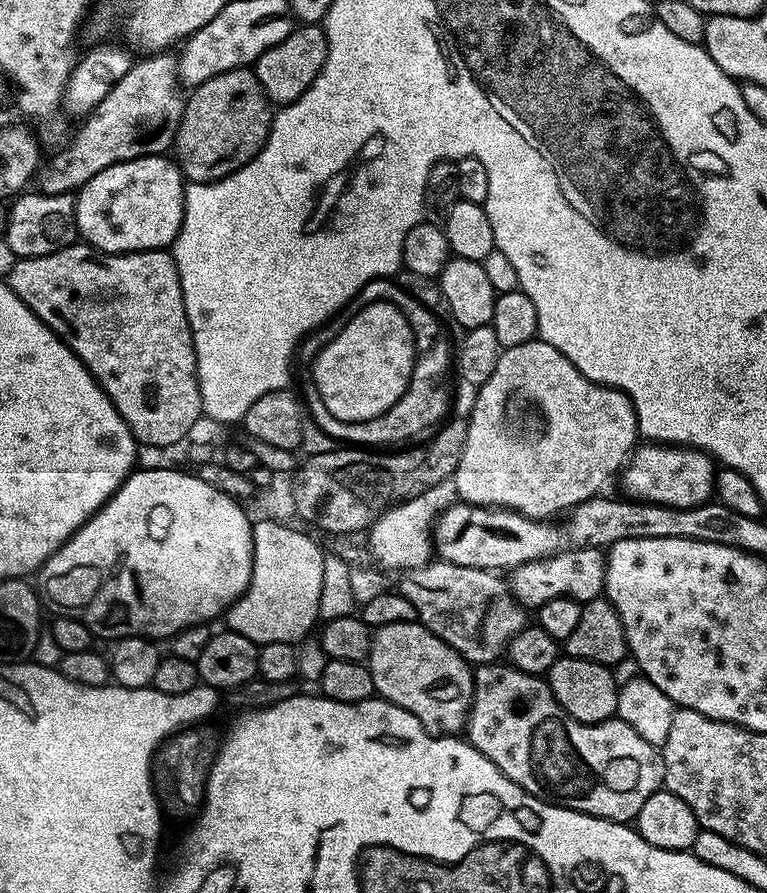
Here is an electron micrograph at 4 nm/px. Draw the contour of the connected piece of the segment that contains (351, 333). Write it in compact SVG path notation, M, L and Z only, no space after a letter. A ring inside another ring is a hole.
M384 300L372 301L343 322L344 329L317 354L310 383L334 418L342 422L366 422L378 418L378 414L386 414L406 394L416 361L414 334L402 310Z

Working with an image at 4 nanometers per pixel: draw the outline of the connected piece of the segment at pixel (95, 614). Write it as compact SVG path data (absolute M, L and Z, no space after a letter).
M142 468L133 471L131 476L124 479L119 490L67 542L62 544L57 552L50 554L50 558L40 567L38 573L39 595L47 603L49 600L57 608L55 611L59 615L69 616L78 622L87 624L93 637L105 636L108 642L122 640L126 636L144 636L147 640L157 642L163 642L164 639L167 641L190 626L208 624L215 616L223 617L250 586L252 563L254 562L254 542L252 541L254 524L249 513L244 513L243 506L245 505L239 499L214 489L191 471L188 473L179 472L176 468Z

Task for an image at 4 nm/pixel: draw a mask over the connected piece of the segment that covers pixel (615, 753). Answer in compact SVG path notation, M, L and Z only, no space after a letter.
M507 662L481 664L472 677L472 709L468 711L466 739L481 754L490 758L506 778L510 778L522 790L557 804L559 808L578 810L582 814L612 820L615 824L635 821L650 794L661 791L664 782L664 757L661 749L638 734L619 718L603 720L597 724L580 724L554 698L544 676L526 674Z

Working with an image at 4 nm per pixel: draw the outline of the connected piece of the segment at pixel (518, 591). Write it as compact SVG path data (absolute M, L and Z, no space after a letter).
M568 548L553 556L526 562L511 569L512 594L528 610L538 610L546 602L554 602L554 598L570 598L581 602L593 600L604 591L605 559L605 553L599 548Z

